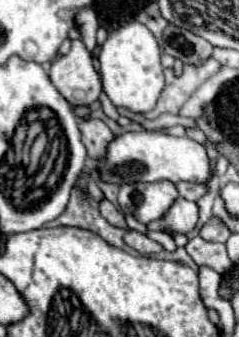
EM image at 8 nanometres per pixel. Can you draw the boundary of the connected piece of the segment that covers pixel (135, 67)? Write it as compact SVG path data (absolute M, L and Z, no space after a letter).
M128 22L118 30L110 32L108 40L100 48L98 60L104 92L116 108L126 108L136 114L146 114L154 110L164 86L164 74L158 42L144 24Z

